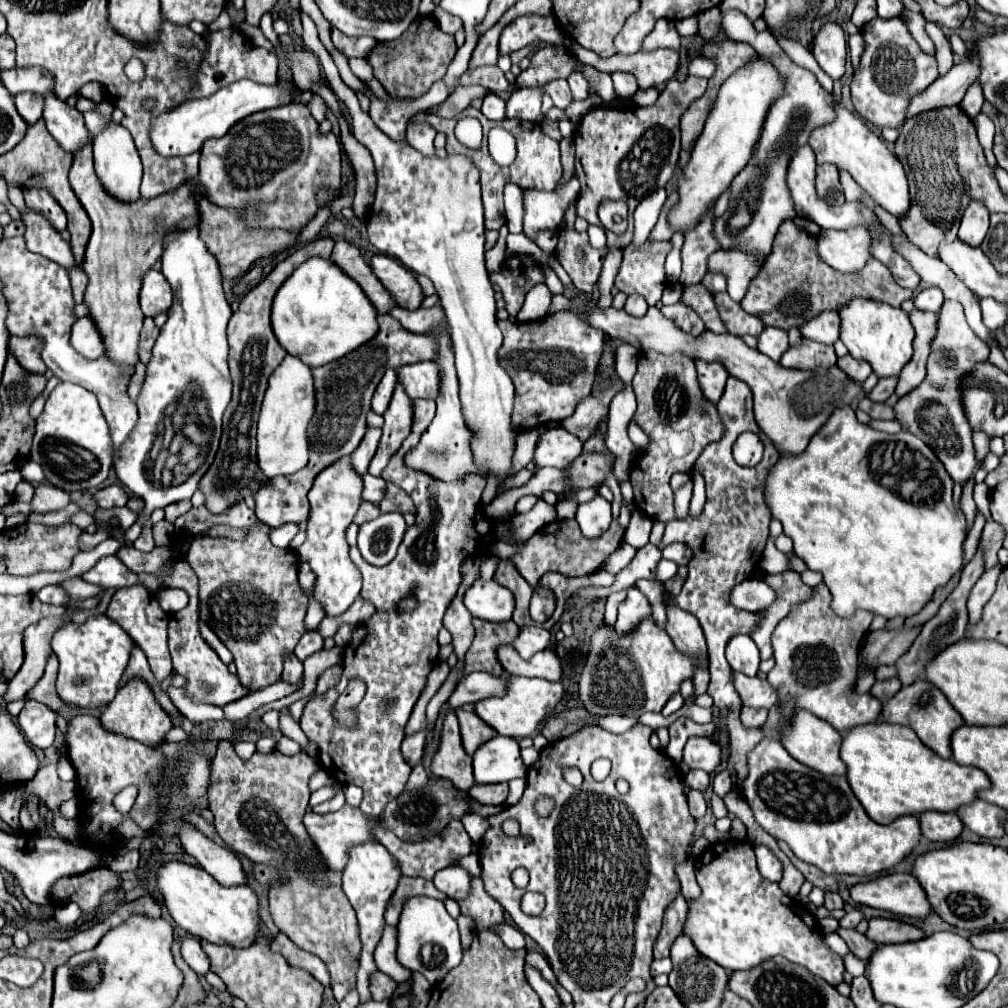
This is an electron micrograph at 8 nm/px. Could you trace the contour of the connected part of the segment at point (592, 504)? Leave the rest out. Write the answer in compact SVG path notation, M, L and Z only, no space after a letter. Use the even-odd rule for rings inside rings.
M596 496L594 500L580 504L576 512L576 522L580 524L580 530L586 538L598 538L612 524L610 502L602 496Z

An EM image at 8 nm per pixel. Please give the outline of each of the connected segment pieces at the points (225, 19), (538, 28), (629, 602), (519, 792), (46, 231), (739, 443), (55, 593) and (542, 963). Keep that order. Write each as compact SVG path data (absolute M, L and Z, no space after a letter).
M226 5L224 7L224 10L221 12L220 16L208 27L211 32L215 32L222 29L231 28L232 26L233 26L233 23L227 12L227 5Z
M520 16L502 30L498 50L500 50L500 54L512 54L534 42L546 42L550 46L564 48L562 40L564 40L564 36L558 30L554 16L548 16L548 18Z
M631 586L628 590L628 598L620 604L618 608L618 622L616 622L616 632L618 634L628 634L638 626L638 622L650 614L648 600L638 592L636 586Z
M517 778L511 780L509 783L509 794L504 802L504 806L514 806L518 800L522 798L523 792L526 787L525 778Z
M26 210L26 216L22 216L22 220L26 224L24 238L30 252L40 254L66 270L80 268L80 264L74 260L70 244L62 240L62 236L54 228L50 228L50 222L42 218L42 214Z
M742 432L738 436L738 440L734 442L732 454L740 466L756 466L762 460L762 450L764 450L764 446L756 434Z
M46 586L42 588L36 596L40 596L42 602L50 602L50 604L60 604L64 606L68 602L68 594L64 592L62 586Z
M530 950L530 952L526 954L526 962L528 962L532 968L536 968L536 970L542 974L542 978L544 978L544 980L548 980L548 982L552 984L552 980L554 980L556 976L554 976L554 972L552 972L550 964L546 962L546 958L544 958L542 954L538 954L538 952L532 952L532 950Z

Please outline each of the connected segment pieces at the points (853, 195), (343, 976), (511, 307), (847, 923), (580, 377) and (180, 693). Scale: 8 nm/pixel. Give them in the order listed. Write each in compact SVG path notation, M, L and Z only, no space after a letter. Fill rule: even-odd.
M840 170L840 182L842 182L842 188L844 188L844 194L846 194L848 202L862 198L862 194L864 194L862 188L852 180L852 176L846 170Z
M220 740L212 760L208 800L222 840L252 862L270 864L278 870L280 880L270 890L274 924L296 946L316 954L326 964L334 998L340 1002L356 988L362 944L356 912L342 892L342 872L326 866L302 824L310 798L308 780L318 768L318 760L304 752L296 756L284 756L276 750L270 754L256 752L250 760L240 760L230 740Z
M512 254L498 272L490 272L490 282L500 286L508 304L508 314L514 318L520 312L526 294L536 284L544 284L544 270L532 256Z
M852 910L848 912L842 920L840 920L840 928L856 928L856 924L864 918L864 914L860 910Z
M564 310L524 324L498 320L498 326L504 334L498 360L516 388L512 430L524 432L572 416L576 404L592 390L604 332L590 326L586 318Z
M170 686L166 692L168 692L170 700L174 702L174 706L194 724L208 722L208 720L224 720L222 708L210 706L210 704L202 704L202 702L194 702L190 696L186 696L184 688Z

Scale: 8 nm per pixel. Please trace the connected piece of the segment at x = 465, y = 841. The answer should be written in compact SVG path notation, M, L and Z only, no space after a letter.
M452 820L452 822L442 830L442 834L438 834L438 836L430 838L430 840L424 840L424 844L404 844L404 842L398 840L392 832L386 832L384 828L378 828L378 826L374 828L374 834L376 834L378 842L380 842L382 846L386 846L388 852L398 860L398 866L400 866L400 870L402 870L404 876L422 876L422 878L426 878L426 880L432 880L438 870L450 866L454 858L470 854L470 852L472 852L472 846L474 846L474 842L470 840L470 836L468 836L468 832L464 830L462 822L458 822L458 820Z

